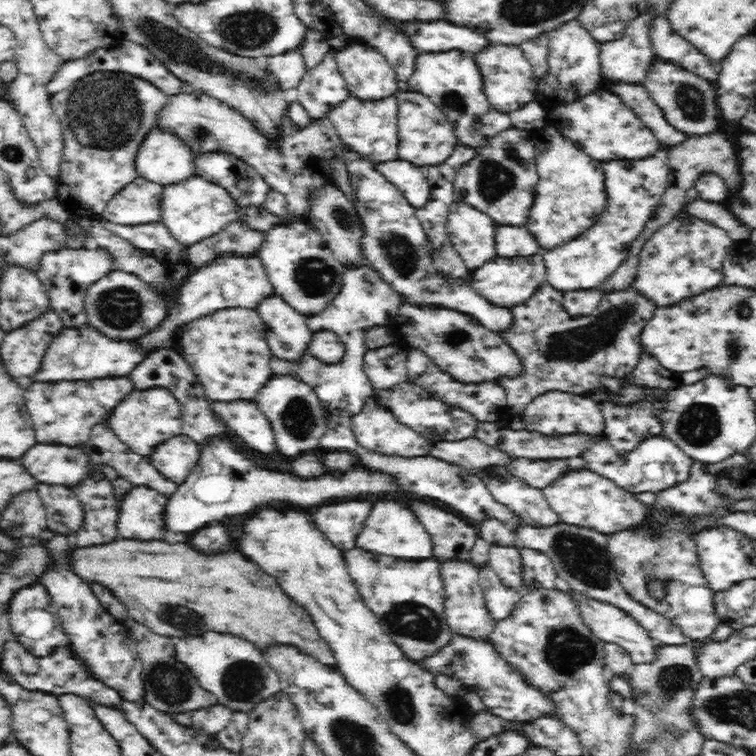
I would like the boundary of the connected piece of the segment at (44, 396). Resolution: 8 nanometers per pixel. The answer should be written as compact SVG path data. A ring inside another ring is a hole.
M96 378L96 380L62 380L32 382L26 392L26 410L36 430L36 440L60 440L67 445L84 444L90 440L95 424L104 422L117 404L134 388L128 378Z

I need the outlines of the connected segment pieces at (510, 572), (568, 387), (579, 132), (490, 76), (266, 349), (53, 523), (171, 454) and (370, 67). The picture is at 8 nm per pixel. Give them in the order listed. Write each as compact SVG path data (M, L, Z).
M498 545L490 546L490 559L486 563L499 577L500 580L518 590L526 591L526 579L521 568L521 549L516 546Z
M629 287L626 290L608 291L602 298L600 305L592 315L571 316L563 306L563 294L556 292L554 288L540 288L528 304L513 307L516 324L512 331L500 333L507 344L515 349L517 355L524 361L524 374L518 378L504 378L498 380L504 387L507 396L507 405L516 414L521 415L531 402L538 396L556 390L570 394L582 395L590 394L593 391L603 388L602 380L607 378L623 378L632 373L638 366L642 355L640 345L640 334L642 328L652 319L654 312L659 308L651 298L647 298L642 291Z
M603 87L594 89L578 100L559 104L551 111L549 123L554 122L569 141L578 144L592 158L604 162L645 159L665 148L619 96Z
M498 44L500 46L496 48L488 48L488 52L480 52L476 60L480 60L484 92L488 101L494 105L494 108L511 113L538 96L538 82L534 77L533 66L526 60L527 57L519 46Z
M228 308L188 322L188 330L180 330L182 356L202 382L205 398L210 402L251 400L274 375L270 368L272 352L261 327L262 318L256 309Z
M37 484L37 495L46 506L48 526L54 532L73 535L82 526L84 518L84 509L74 490L61 484Z
M180 433L160 443L148 458L160 473L180 484L194 470L200 456L201 446L192 437Z
M352 43L336 51L339 72L348 83L349 91L362 100L376 100L398 91L398 78L388 59L368 44Z

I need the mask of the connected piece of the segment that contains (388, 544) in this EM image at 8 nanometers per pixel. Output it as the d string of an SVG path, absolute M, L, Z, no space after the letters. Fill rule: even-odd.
M378 504L374 514L366 520L355 547L364 548L368 552L380 552L394 558L410 558L416 561L435 557L432 535L426 531L424 523L414 516L412 510L400 504Z

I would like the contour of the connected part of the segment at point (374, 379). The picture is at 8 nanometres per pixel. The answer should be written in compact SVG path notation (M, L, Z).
M388 345L366 352L364 371L366 371L372 387L392 390L396 384L409 382L406 359L405 346Z

